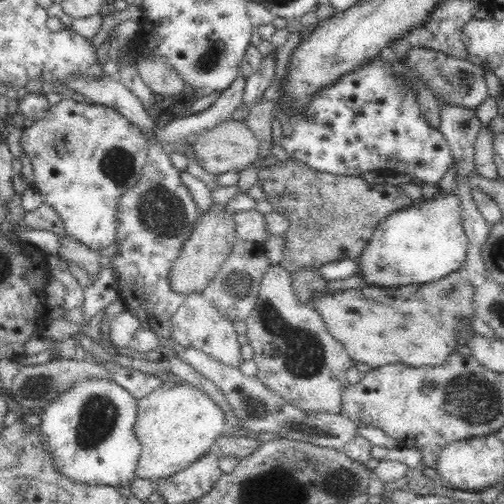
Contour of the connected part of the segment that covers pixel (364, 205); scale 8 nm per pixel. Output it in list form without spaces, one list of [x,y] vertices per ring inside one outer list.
[[[289,155],[286,161],[276,159],[271,167],[260,169],[257,172],[257,178],[257,184],[262,186],[266,200],[274,205],[276,212],[283,214],[290,221],[288,230],[283,234],[284,250],[282,250],[282,260],[279,262],[279,266],[291,273],[304,267],[319,269],[330,261],[358,258],[382,219],[415,203],[410,199],[408,193],[396,185],[385,182],[370,184],[358,176],[330,175],[318,172]]]

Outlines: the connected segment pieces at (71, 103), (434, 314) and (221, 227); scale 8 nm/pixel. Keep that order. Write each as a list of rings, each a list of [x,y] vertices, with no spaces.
[[[64,98],[52,106],[44,118],[23,129],[20,144],[32,163],[33,188],[44,203],[54,207],[62,219],[66,234],[94,251],[114,244],[117,235],[114,222],[118,199],[140,180],[146,164],[148,139],[142,129],[114,108],[82,99]]]
[[[458,271],[452,272],[449,275],[443,276],[440,280],[424,283],[424,284],[411,284],[401,287],[380,287],[376,285],[368,285],[364,283],[359,289],[353,288],[352,290],[339,290],[338,292],[330,292],[328,290],[323,293],[318,293],[318,296],[314,298],[313,309],[320,314],[326,329],[329,331],[329,334],[335,339],[338,340],[342,347],[345,349],[345,352],[351,356],[351,359],[354,363],[364,363],[374,368],[384,367],[388,364],[404,364],[408,368],[420,368],[420,366],[440,366],[440,364],[446,364],[448,360],[448,355],[452,352],[456,352],[457,342],[457,332],[456,328],[458,324],[462,324],[462,320],[472,320],[476,318],[476,311],[474,311],[474,298],[473,286],[465,279],[462,274],[459,274]]]
[[[213,203],[197,218],[194,230],[190,233],[170,270],[170,287],[174,289],[174,292],[188,296],[188,293],[201,293],[206,285],[210,284],[226,257],[230,256],[232,246],[236,244],[235,213],[226,209],[225,205]]]

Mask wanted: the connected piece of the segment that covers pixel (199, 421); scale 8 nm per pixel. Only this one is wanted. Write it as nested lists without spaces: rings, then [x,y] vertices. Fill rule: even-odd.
[[[171,378],[163,382],[144,398],[137,399],[137,405],[133,428],[142,450],[135,476],[147,478],[154,484],[156,480],[171,477],[208,454],[214,440],[229,431],[223,410],[201,389],[182,380]]]

